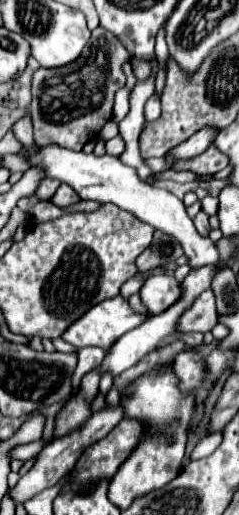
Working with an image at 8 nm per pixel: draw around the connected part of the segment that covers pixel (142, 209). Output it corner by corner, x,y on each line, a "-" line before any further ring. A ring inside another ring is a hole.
57,144
39,146
35,152
21,146
19,156
31,164
31,168
43,170
47,178
55,178
59,182
69,184
83,200
95,200
95,202
113,202
121,206
123,210
133,212
143,222
151,224
153,228
177,238
185,250
185,256
189,258
189,266
203,266
203,264
217,264
217,250
209,238
203,238
197,234
193,220
187,216
185,204
173,196
167,190
159,190
151,184
145,184
139,180
137,170
123,166
119,158
115,156
95,156
85,152
75,152
61,148

